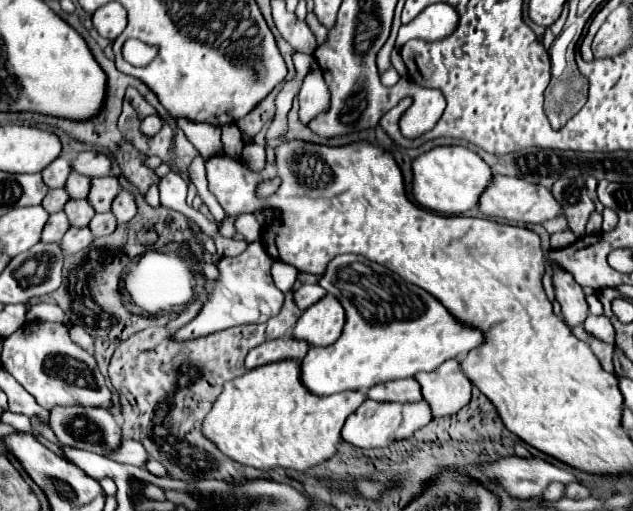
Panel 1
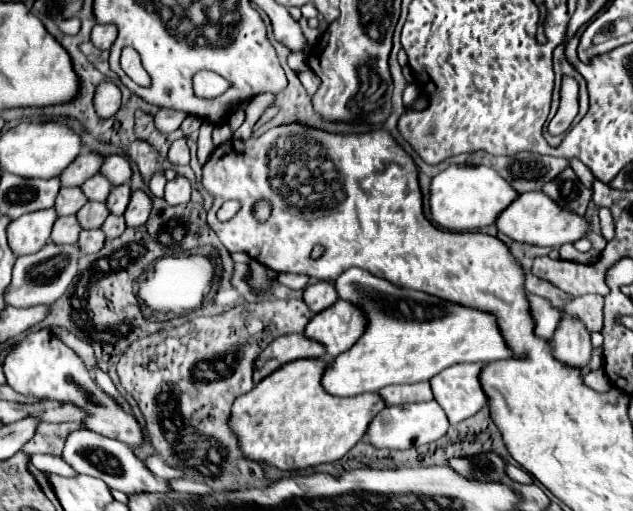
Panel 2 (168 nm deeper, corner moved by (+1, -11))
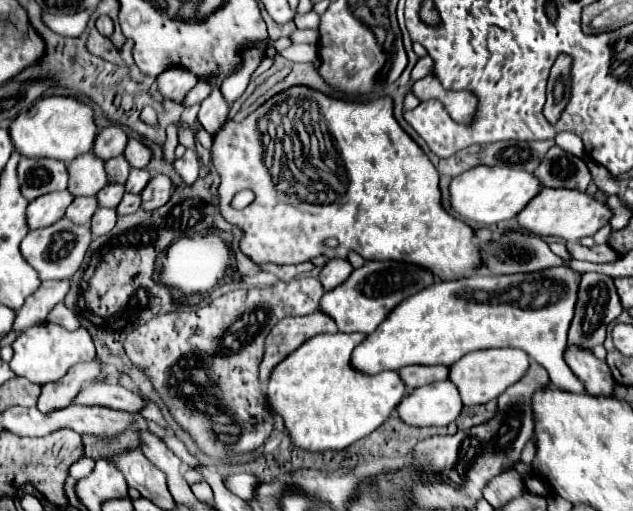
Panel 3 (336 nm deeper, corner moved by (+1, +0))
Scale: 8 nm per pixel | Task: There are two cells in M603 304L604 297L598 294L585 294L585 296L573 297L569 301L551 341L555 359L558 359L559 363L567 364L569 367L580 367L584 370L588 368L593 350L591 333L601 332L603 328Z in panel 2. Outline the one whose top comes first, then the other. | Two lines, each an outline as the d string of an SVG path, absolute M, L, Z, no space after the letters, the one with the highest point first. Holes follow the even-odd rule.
M585 294L585 296L573 297L563 313L579 319L584 327L589 330L601 332L603 328L603 304L604 297L598 294Z
M563 313L551 341L555 359L569 367L588 368L593 350L591 333L583 323Z

